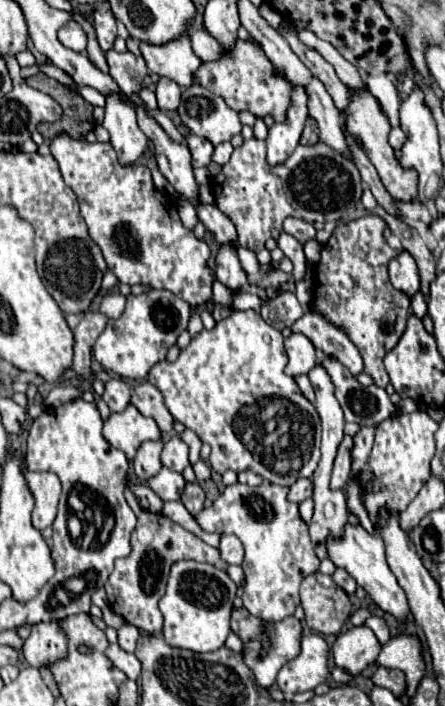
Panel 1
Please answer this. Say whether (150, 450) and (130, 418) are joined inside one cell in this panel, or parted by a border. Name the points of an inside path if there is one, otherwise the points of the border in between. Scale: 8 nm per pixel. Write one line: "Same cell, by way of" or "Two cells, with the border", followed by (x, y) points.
Two cells, with the border (132, 462), (136, 457), (136, 452), (138, 451), (140, 444), (143, 444), (146, 440), (159, 440), (161, 438), (164, 438)

